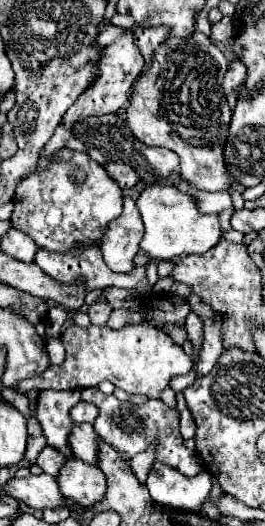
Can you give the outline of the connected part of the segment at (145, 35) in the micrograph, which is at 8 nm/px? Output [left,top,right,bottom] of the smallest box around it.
[135,26,171,74]

